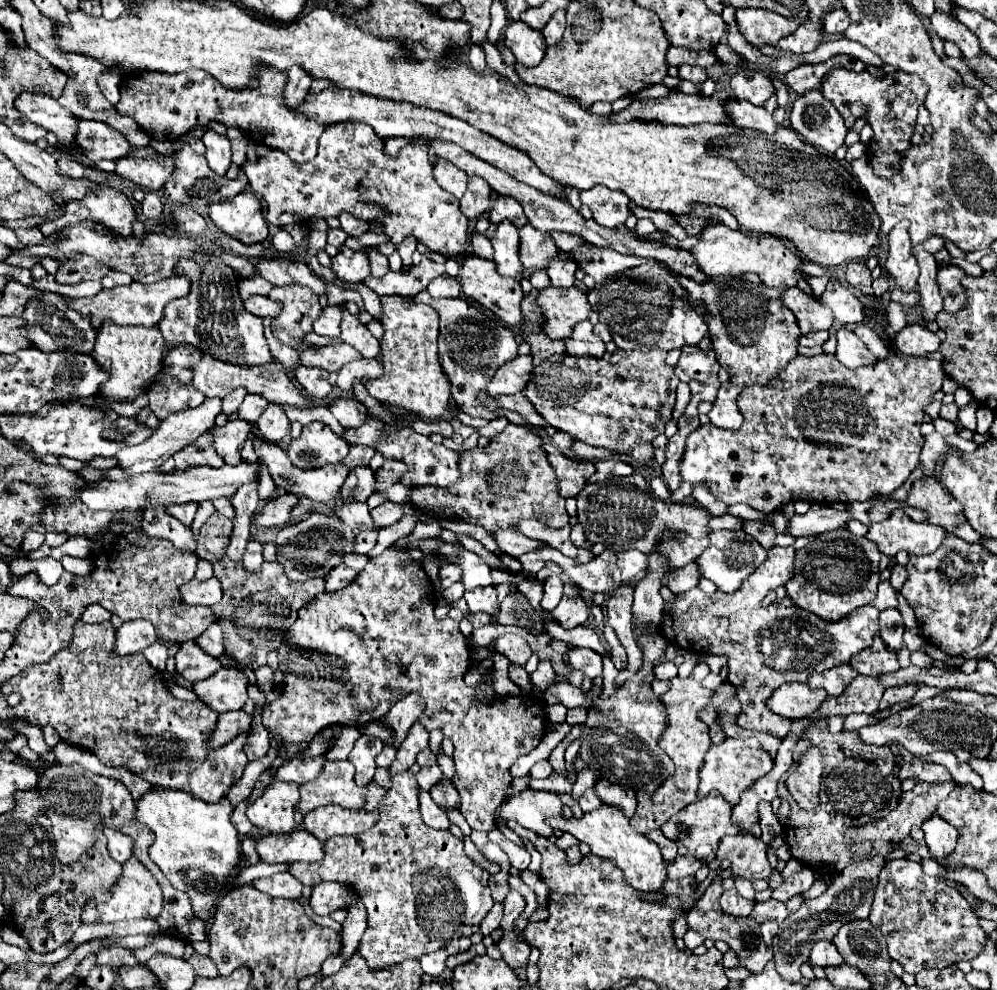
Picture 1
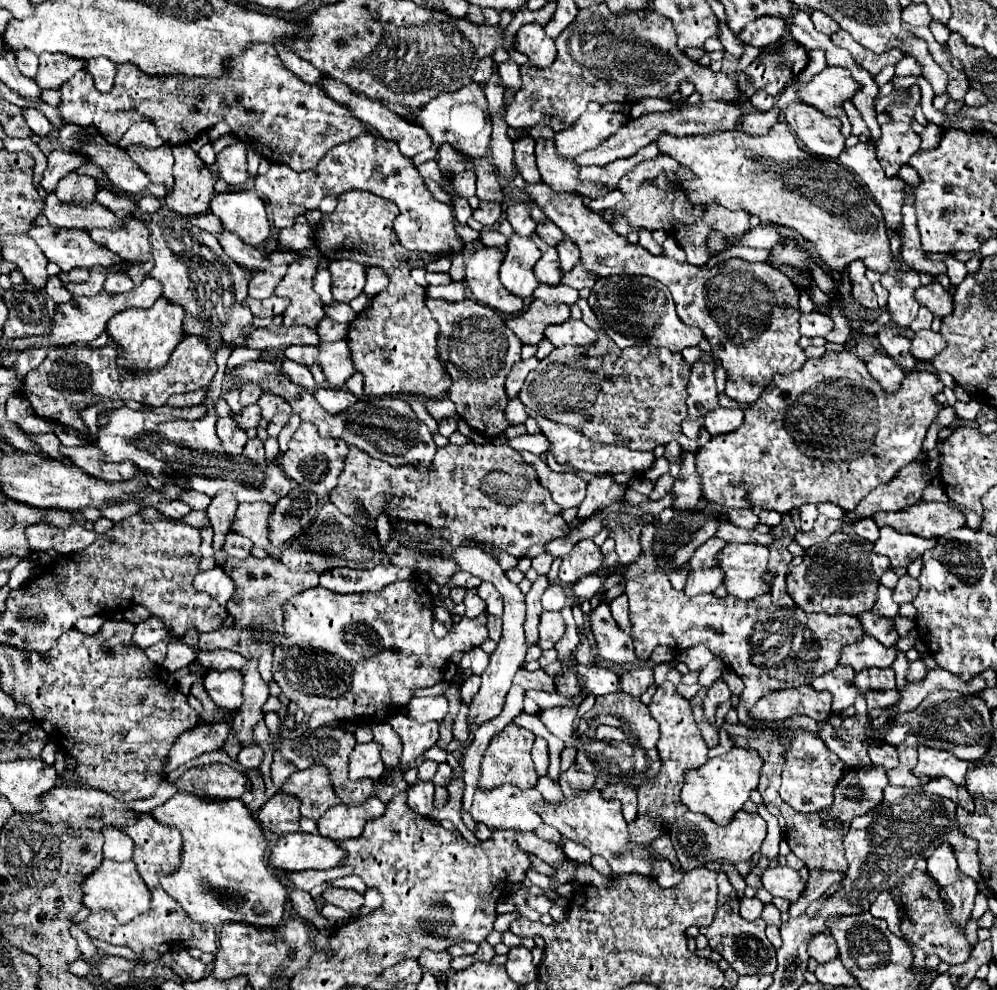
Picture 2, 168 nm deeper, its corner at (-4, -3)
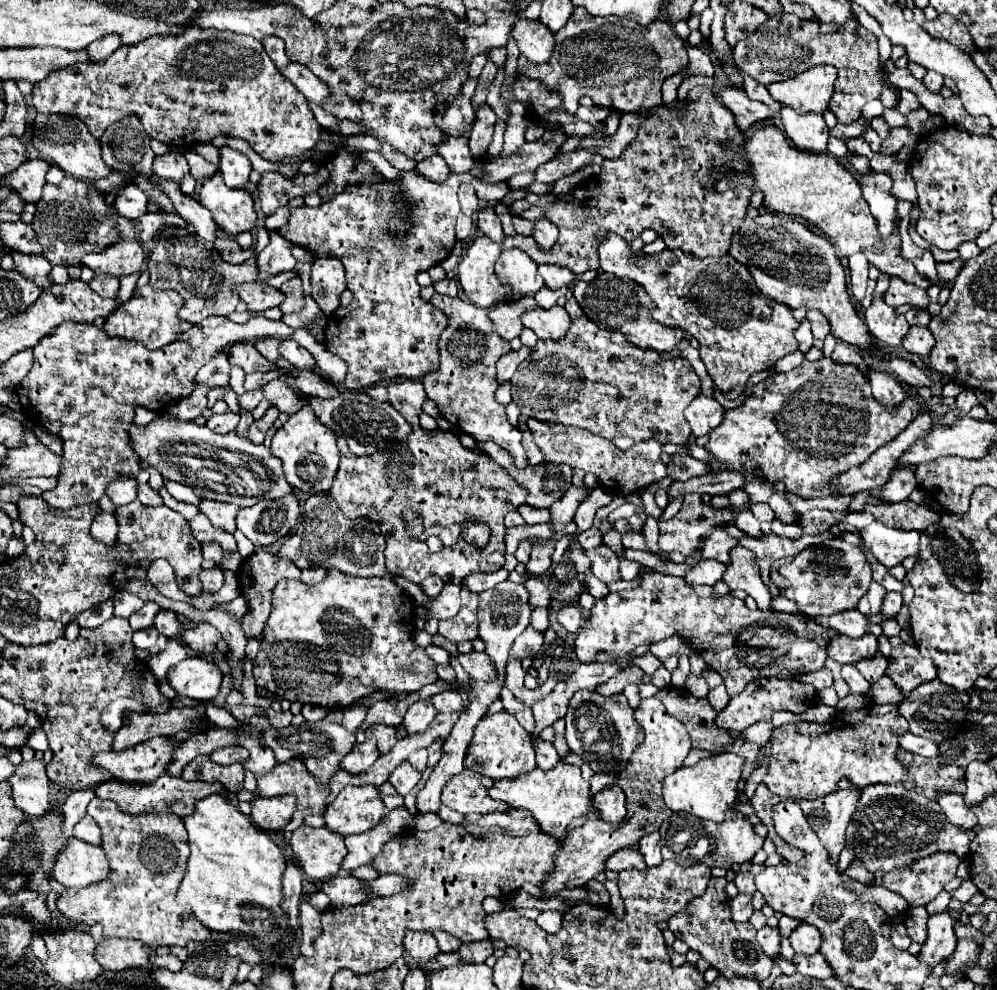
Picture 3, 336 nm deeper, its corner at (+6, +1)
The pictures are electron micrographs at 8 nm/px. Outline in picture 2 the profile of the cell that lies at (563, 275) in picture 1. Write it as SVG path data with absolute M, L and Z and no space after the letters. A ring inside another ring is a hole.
M565 236L565 240L559 242L557 252L559 252L559 260L561 260L561 272L567 274L579 262L579 248L571 242L571 238Z

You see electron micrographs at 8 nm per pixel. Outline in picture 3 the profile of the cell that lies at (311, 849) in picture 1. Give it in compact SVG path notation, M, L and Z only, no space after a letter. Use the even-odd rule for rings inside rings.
M301 826L293 832L291 848L299 866L313 880L335 876L347 856L343 836L337 836L327 828Z

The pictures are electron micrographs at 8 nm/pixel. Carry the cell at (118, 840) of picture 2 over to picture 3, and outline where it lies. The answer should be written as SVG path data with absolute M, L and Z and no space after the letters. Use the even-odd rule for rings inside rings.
M85 814L73 828L73 836L83 840L83 842L89 842L93 846L101 846L101 828L97 826L97 822Z

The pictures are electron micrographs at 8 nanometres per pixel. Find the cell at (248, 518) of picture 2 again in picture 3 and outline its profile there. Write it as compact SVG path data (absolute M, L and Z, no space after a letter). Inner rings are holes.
M201 498L197 504L199 512L203 512L209 522L219 528L225 530L229 534L233 534L237 530L235 526L235 516L237 516L237 506L235 504L225 504L225 502L217 502L217 500L209 500L209 498Z

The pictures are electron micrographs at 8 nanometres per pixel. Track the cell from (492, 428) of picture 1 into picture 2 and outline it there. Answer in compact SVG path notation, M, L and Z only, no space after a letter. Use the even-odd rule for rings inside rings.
M513 398L509 404L507 404L507 420L511 420L511 424L525 424L527 420L527 412L525 412L525 406L521 404L519 398Z

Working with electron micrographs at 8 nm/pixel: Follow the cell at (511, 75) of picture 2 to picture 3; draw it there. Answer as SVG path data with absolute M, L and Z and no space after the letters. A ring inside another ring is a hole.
M487 104L481 106L481 110L477 112L473 130L471 130L471 138L469 138L469 148L471 148L471 154L475 156L475 160L485 158L487 146L491 144L491 138L493 138L493 124L495 124L495 120L497 118L495 118L493 110Z

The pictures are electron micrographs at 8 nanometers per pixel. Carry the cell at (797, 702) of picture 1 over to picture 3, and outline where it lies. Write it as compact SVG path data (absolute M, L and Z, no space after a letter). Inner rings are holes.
M761 678L761 680L753 680L739 696L733 696L725 706L725 710L717 714L715 724L735 734L747 730L751 724L759 720L771 720L773 712L787 710L793 714L801 714L811 704L813 704L813 688L809 684L797 682L793 678Z

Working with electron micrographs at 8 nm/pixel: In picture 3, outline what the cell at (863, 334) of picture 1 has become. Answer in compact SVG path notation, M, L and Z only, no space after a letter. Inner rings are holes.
M837 342L837 346L835 346L835 350L833 350L831 356L833 356L833 360L843 362L843 364L853 364L853 366L861 364L859 352L853 350L853 346L849 346L849 344L845 344L845 342Z

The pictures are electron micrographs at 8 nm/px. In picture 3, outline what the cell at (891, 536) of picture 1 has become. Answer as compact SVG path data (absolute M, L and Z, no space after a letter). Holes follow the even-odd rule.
M875 520L863 528L863 544L887 568L893 568L893 566L901 564L907 556L917 554L919 552L919 536L921 534L915 530L887 528L879 520Z

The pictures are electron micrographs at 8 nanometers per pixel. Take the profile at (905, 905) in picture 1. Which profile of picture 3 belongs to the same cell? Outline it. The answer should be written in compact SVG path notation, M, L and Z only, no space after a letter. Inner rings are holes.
M923 906L909 908L905 914L905 926L913 942L923 944L927 938L927 910Z

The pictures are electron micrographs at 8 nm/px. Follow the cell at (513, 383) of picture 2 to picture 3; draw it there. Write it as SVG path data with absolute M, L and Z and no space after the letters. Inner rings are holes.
M521 346L519 350L511 350L509 354L505 354L505 356L499 358L499 362L497 362L497 374L499 374L499 382L501 384L507 382L515 374L517 366L529 356L529 352L531 352L531 348Z

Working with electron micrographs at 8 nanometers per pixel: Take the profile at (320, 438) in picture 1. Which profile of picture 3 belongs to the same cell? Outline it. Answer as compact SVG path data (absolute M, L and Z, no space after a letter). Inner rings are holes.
M303 406L297 414L289 416L289 420L275 432L271 440L271 452L283 462L285 478L287 482L307 494L323 494L329 492L331 480L339 466L339 450L337 450L337 438L331 432L331 428L323 426L311 406Z

